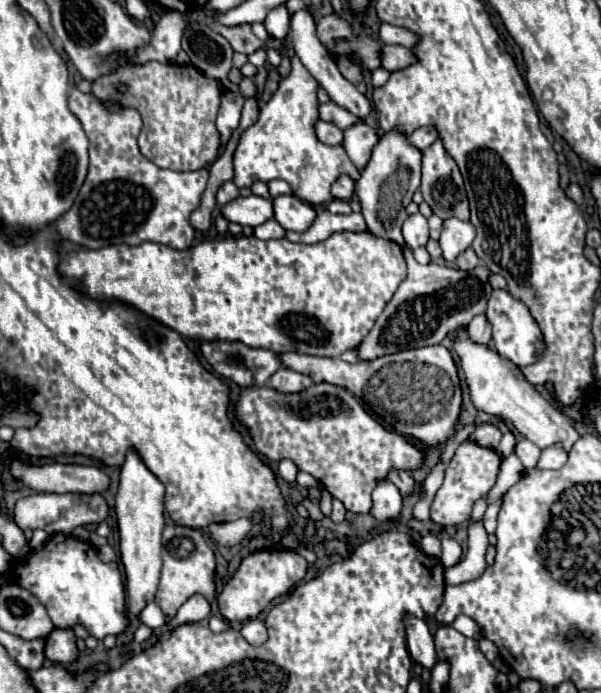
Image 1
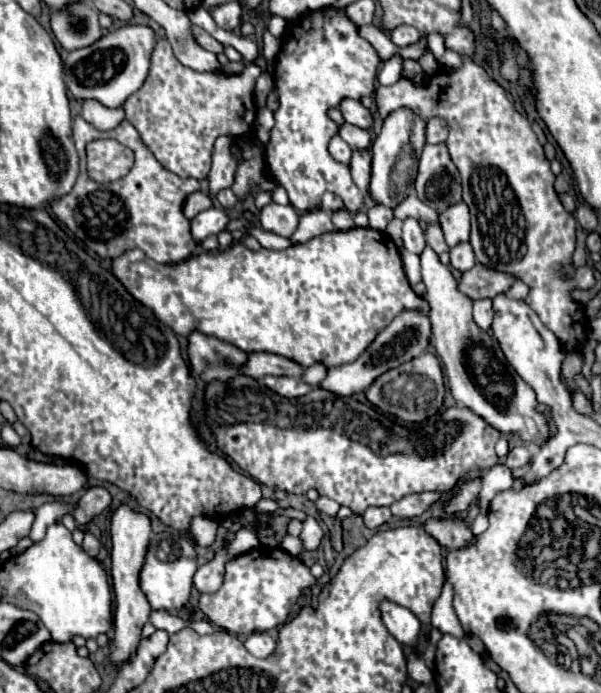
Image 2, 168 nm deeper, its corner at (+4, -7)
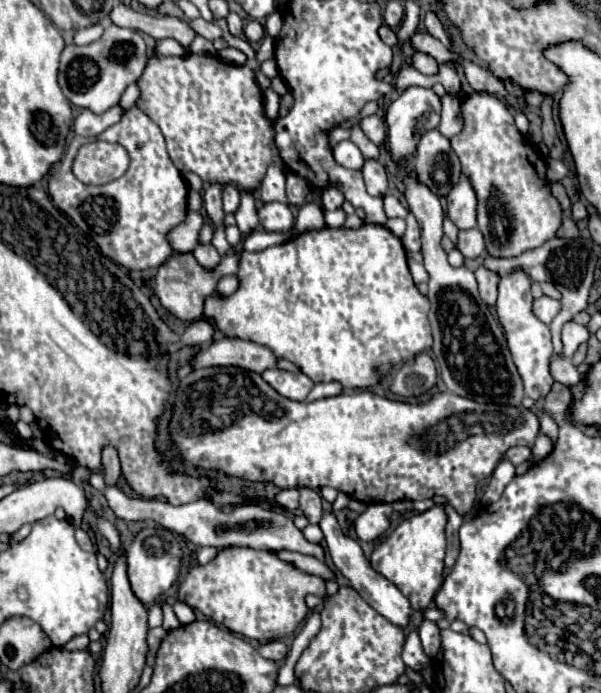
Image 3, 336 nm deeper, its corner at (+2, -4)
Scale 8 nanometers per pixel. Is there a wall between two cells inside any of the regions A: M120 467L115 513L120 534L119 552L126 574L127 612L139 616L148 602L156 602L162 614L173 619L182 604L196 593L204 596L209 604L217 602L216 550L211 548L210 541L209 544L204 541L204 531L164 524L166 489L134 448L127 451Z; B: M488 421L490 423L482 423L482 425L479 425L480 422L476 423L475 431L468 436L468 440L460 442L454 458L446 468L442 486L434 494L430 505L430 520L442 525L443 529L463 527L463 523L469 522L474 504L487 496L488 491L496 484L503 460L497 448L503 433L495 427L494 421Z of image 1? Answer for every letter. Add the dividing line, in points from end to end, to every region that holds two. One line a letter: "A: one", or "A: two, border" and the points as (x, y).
A: two, border (165, 525), (161, 534), (160, 558), (162, 564), (153, 601)
B: two, border (467, 441), (472, 440), (482, 446), (493, 447), (496, 450)

